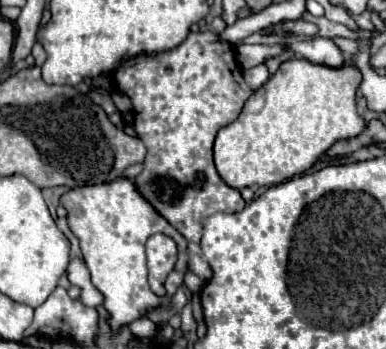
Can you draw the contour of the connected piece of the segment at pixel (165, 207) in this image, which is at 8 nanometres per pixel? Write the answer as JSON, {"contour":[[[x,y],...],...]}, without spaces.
{"contour":[[[199,26],[191,27],[187,40],[171,52],[157,54],[149,60],[139,60],[135,66],[125,66],[115,72],[117,88],[125,92],[133,102],[135,112],[135,130],[143,144],[147,146],[147,156],[143,162],[143,172],[135,178],[137,190],[155,206],[155,210],[167,218],[167,222],[185,236],[187,240],[187,258],[189,268],[203,280],[211,278],[211,268],[201,256],[199,240],[201,226],[207,216],[213,212],[237,212],[245,208],[245,200],[241,198],[237,188],[225,184],[225,180],[217,174],[213,164],[213,140],[219,128],[231,124],[239,114],[247,98],[251,96],[251,88],[245,84],[241,68],[235,62],[235,46],[219,38],[217,32],[199,32]]]}

